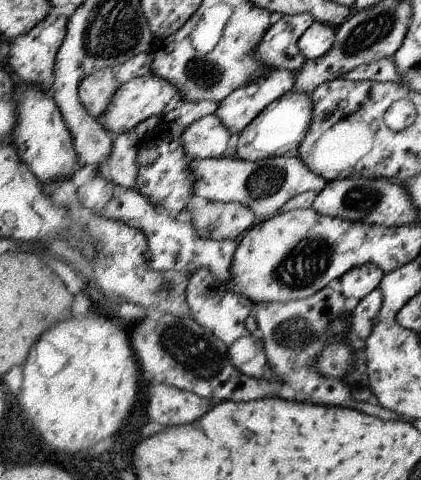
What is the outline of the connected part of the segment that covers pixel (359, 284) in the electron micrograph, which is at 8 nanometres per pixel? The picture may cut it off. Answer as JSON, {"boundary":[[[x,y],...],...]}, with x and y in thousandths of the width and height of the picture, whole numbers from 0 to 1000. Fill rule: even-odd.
{"boundary":[[[867,548],[865,554],[846,556],[834,565],[827,565],[810,588],[810,608],[824,619],[838,619],[838,623],[860,625],[872,619],[891,600],[900,598],[912,565],[886,552],[886,548]]]}

